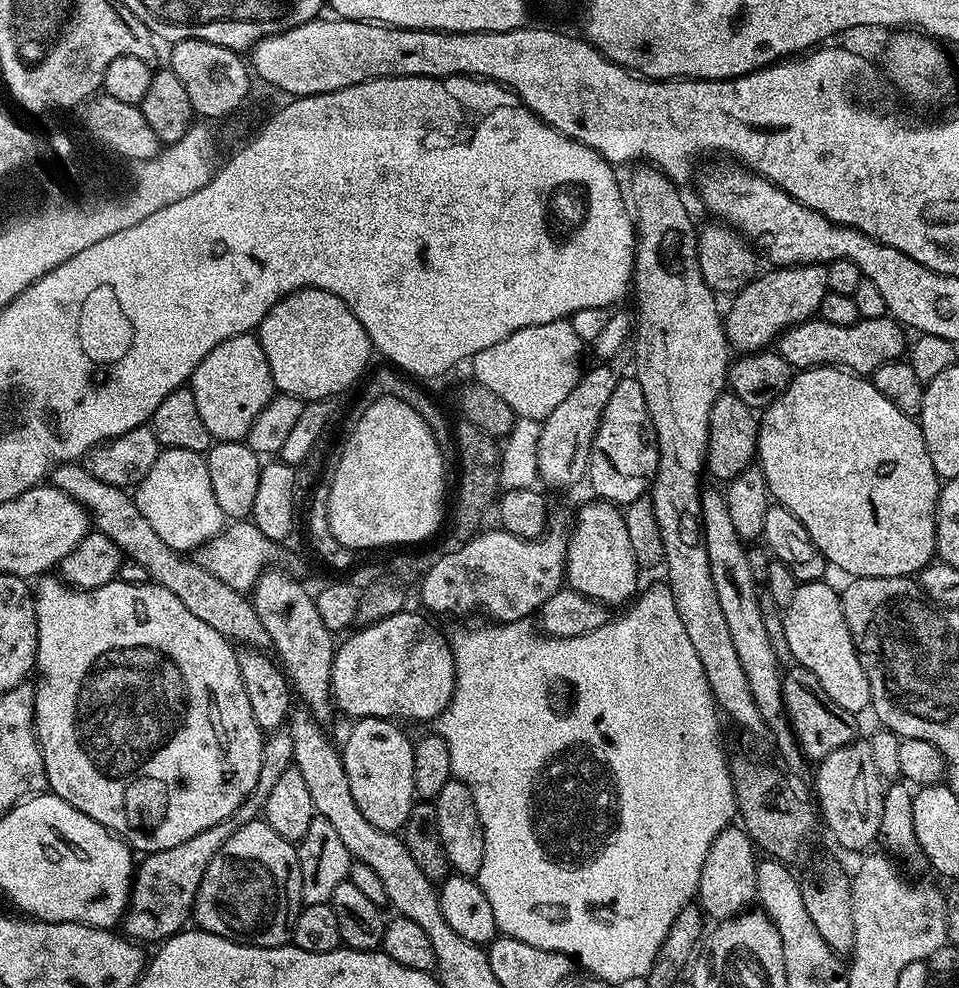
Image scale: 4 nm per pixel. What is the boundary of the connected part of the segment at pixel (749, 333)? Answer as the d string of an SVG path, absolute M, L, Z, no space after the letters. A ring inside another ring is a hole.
M801 264L799 266L776 266L768 272L757 275L748 281L743 288L739 289L731 297L732 309L727 309L726 315L723 317L724 332L728 335L729 345L733 349L737 348L737 353L751 354L767 349L768 344L777 339L780 333L787 332L788 329L801 324L803 320L811 320L819 313L820 303L825 292L828 291L826 286L826 267L823 264Z

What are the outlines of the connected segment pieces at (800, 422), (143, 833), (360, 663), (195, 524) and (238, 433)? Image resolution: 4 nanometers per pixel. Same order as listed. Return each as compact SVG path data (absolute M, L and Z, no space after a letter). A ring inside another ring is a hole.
M825 366L822 368L806 368L793 375L788 387L776 397L775 402L763 409L758 420L760 433L756 439L758 467L764 472L768 484L769 497L782 505L806 530L810 530L810 538L814 538L814 546L824 555L833 569L841 568L849 577L858 576L911 576L915 577L936 556L936 499L940 497L941 481L934 470L934 462L930 462L930 454L926 450L924 435L919 423L913 417L902 414L882 390L878 390L871 379L843 368Z
M45 574L39 577L37 584L40 585L35 585L34 595L38 646L34 672L40 675L40 681L34 684L36 741L42 750L51 795L62 798L62 802L70 802L74 810L82 810L86 818L94 818L94 822L109 828L129 848L140 854L170 850L170 846L179 846L194 838L194 834L202 834L202 830L210 830L210 826L232 817L258 782L256 771L258 766L262 766L262 746L265 742L258 722L254 722L254 710L250 710L250 698L246 698L246 686L242 686L240 658L233 641L206 626L202 618L190 614L190 610L186 610L186 606L182 606L170 590L151 582L127 584L117 578L106 586L82 592L75 586L69 586L59 575Z
M405 610L356 631L347 637L349 640L345 644L341 643L337 647L332 663L332 698L339 711L341 708L342 711L349 712L352 718L377 716L383 720L399 718L401 721L429 722L435 721L444 713L456 689L456 667L451 643L430 621L423 620L416 612Z
M166 448L157 454L149 473L135 485L134 499L142 518L175 552L192 554L212 543L226 527L207 470L207 459L194 450Z
M255 335L226 338L194 370L190 381L194 402L198 402L198 415L213 441L243 441L254 418L262 414L262 406L270 402L274 385L266 354Z

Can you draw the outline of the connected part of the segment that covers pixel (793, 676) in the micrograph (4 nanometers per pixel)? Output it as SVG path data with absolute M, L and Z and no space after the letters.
M799 666L789 667L782 676L782 698L788 725L792 728L792 733L796 735L796 742L801 752L809 761L822 761L830 754L834 754L834 750L851 744L857 739L857 713L846 710L843 706L838 706L838 702L831 700L830 694L822 690L818 678L814 678L810 670Z

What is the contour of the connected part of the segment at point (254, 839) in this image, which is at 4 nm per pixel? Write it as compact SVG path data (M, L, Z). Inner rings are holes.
M257 818L234 830L234 834L230 834L230 838L222 842L222 850L218 850L214 858L210 858L210 866L206 866L206 874L202 874L202 884L198 886L198 894L192 907L194 924L197 929L218 934L227 940L236 941L237 944L283 948L291 941L302 907L301 890L302 874L297 845L282 838L282 834L271 828L267 820Z

